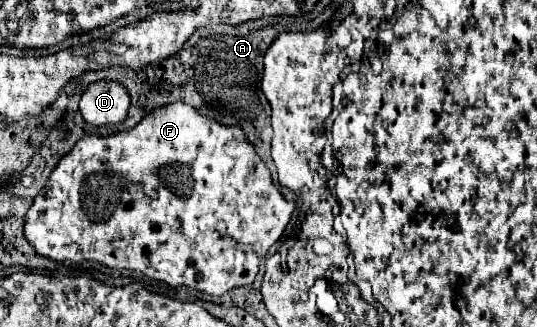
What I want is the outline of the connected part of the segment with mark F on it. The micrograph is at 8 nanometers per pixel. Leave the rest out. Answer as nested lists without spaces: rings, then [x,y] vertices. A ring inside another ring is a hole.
[[[173,102],[169,106],[161,106],[157,110],[151,110],[129,132],[125,130],[125,132],[111,134],[109,140],[103,138],[103,136],[91,134],[91,136],[85,136],[83,142],[75,144],[71,158],[67,154],[57,162],[57,166],[49,174],[49,180],[47,180],[41,196],[35,196],[31,208],[25,214],[23,232],[25,232],[27,242],[37,250],[37,254],[53,258],[57,262],[63,262],[63,260],[73,260],[73,262],[93,260],[93,262],[105,264],[111,270],[123,270],[123,268],[139,270],[147,278],[167,282],[173,288],[187,286],[187,288],[195,288],[199,292],[205,292],[209,296],[223,296],[225,292],[229,292],[233,288],[253,284],[261,262],[265,260],[269,248],[281,238],[281,234],[283,234],[285,226],[289,224],[295,208],[297,208],[295,202],[285,200],[283,194],[277,190],[265,162],[259,158],[259,154],[255,152],[255,146],[245,138],[245,134],[239,126],[221,124],[215,118],[201,114],[199,110],[195,110],[193,106],[189,106],[185,102]]]

